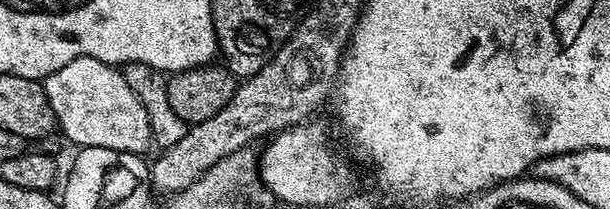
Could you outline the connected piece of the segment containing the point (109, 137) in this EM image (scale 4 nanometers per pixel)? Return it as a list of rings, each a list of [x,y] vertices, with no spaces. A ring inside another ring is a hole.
[[[78,58],[48,76],[43,81],[43,85],[59,131],[62,130],[63,134],[76,143],[77,147],[118,150],[136,155],[143,155],[147,153],[146,150],[149,147],[153,147],[149,114],[134,90],[130,88],[123,73],[115,65],[102,63],[98,59]]]

